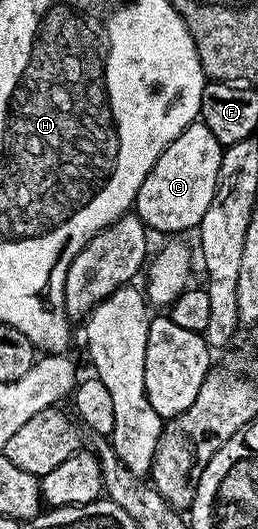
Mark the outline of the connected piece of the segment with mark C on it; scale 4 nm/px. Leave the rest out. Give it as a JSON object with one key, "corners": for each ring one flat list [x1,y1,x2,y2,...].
{"corners":[[200,119,184,127,180,135,172,139,172,143,160,155,160,159,156,159,152,171,148,171,134,200,133,212,146,225,147,230,154,232,155,229,158,233,170,233,166,235,182,235,185,229,197,230,204,219,204,211,208,211,208,203,212,203,212,195,216,195,223,148,216,135,212,135,212,131,208,131,208,127]]}

